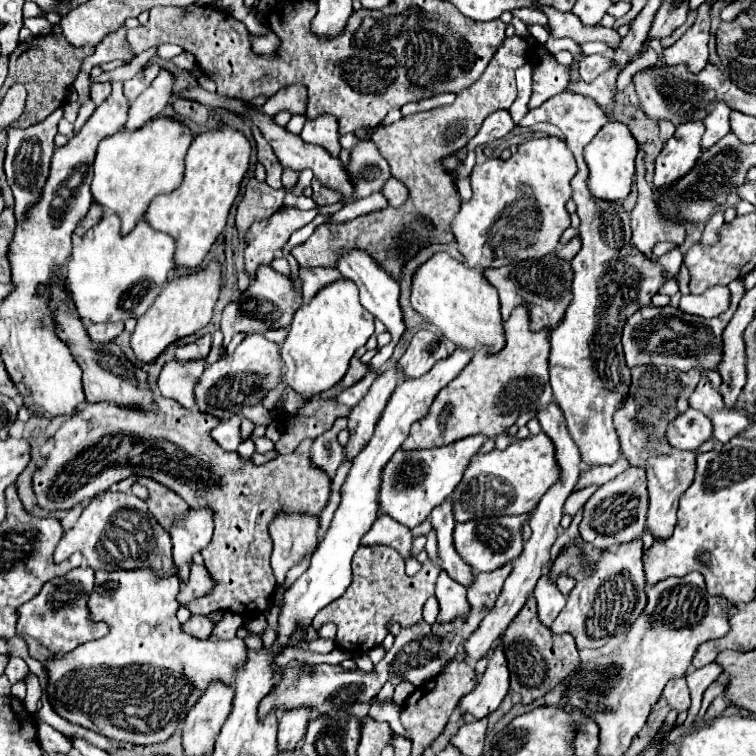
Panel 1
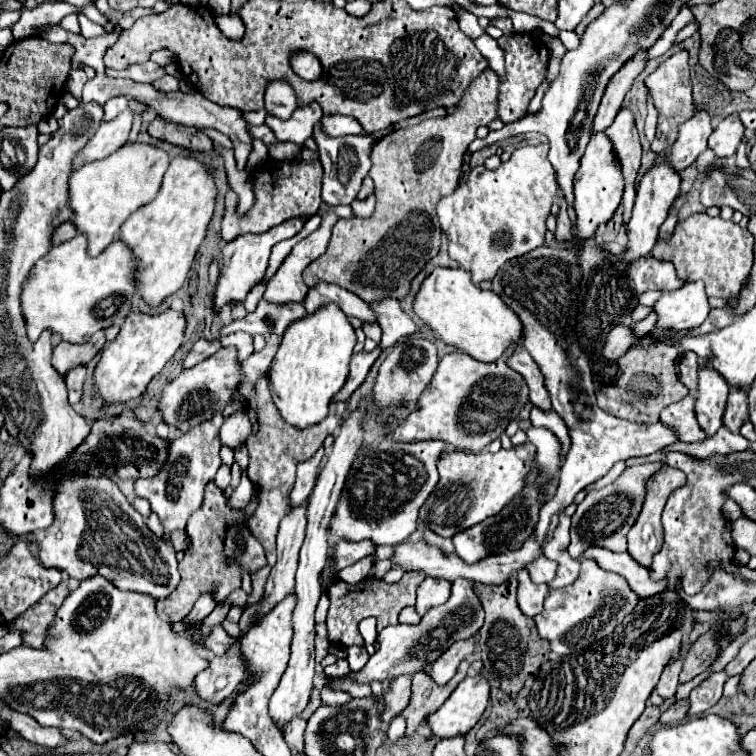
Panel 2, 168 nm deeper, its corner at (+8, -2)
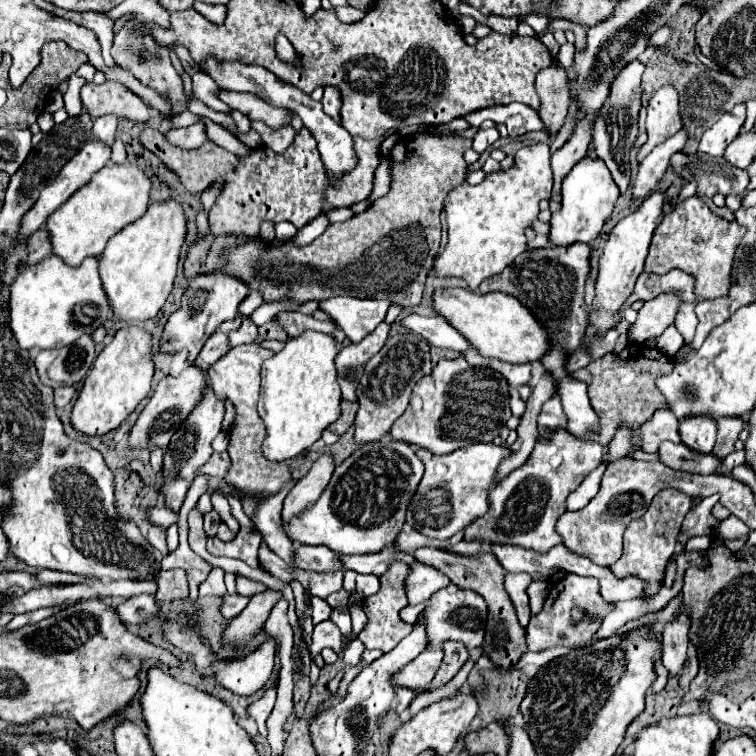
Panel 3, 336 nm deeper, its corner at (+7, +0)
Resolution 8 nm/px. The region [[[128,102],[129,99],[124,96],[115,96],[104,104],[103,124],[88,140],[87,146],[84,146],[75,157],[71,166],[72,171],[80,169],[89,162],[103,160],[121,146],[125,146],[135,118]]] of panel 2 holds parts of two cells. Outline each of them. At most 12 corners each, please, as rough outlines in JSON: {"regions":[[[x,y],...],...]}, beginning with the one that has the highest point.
{"regions":[[[115,96],[103,106],[103,122],[115,120],[129,99]],[[126,107],[103,122],[75,157],[72,171],[125,146],[135,114]]]}

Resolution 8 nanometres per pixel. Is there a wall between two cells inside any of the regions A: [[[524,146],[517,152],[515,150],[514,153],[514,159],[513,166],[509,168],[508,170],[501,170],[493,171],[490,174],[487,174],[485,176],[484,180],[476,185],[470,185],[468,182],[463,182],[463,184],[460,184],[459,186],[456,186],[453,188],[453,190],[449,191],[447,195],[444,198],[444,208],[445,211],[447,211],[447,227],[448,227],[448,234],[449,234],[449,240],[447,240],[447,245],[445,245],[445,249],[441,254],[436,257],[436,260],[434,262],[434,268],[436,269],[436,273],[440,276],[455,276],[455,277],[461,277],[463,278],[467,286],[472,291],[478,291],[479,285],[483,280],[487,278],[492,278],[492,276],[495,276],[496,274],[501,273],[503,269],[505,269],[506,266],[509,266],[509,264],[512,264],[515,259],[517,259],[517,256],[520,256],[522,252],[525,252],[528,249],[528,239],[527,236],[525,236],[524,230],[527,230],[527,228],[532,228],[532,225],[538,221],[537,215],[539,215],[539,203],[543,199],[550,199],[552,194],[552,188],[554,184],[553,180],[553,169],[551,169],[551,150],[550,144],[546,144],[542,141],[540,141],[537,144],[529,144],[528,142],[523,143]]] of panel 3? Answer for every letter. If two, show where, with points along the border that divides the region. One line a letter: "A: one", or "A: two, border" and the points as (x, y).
A: one

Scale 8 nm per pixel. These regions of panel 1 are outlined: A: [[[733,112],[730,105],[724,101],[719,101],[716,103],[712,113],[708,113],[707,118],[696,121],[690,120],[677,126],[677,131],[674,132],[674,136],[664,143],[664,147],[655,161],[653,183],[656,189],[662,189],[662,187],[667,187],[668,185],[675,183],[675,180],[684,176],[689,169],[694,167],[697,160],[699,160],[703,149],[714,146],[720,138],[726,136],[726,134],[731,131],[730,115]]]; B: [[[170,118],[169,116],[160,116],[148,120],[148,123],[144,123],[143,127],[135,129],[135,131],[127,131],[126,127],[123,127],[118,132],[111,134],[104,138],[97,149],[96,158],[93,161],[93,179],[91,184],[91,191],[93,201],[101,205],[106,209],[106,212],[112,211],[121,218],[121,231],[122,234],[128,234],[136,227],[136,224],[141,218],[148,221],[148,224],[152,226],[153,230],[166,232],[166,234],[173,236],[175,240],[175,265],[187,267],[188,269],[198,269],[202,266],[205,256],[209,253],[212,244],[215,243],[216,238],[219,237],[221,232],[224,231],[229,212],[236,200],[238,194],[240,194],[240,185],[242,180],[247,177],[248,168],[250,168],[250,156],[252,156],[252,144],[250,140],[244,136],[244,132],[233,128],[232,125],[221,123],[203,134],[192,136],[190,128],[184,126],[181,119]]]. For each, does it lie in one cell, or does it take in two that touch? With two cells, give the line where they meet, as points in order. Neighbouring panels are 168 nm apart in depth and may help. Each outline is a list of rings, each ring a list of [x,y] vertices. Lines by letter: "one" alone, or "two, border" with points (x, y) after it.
A: two, border (703, 120), (704, 130), (700, 137), (700, 145), (703, 148)
B: two, border (195, 136), (184, 156), (184, 171), (179, 186), (168, 193), (156, 195), (143, 217)

